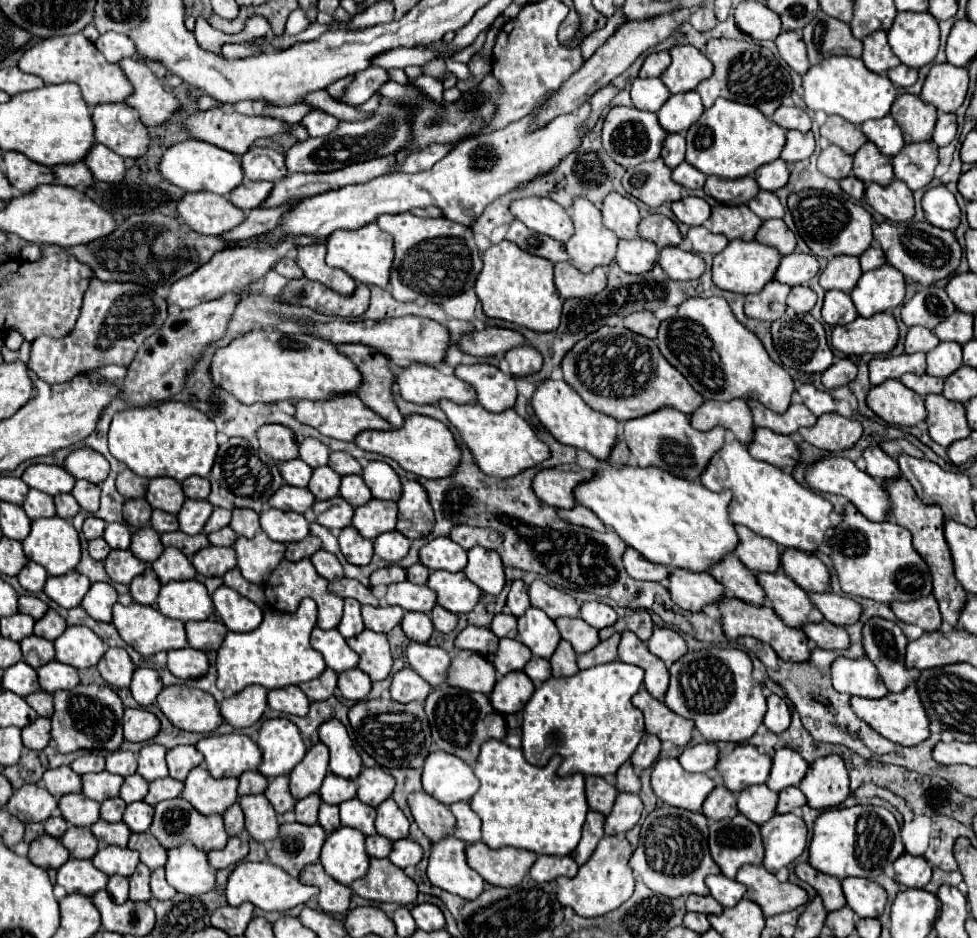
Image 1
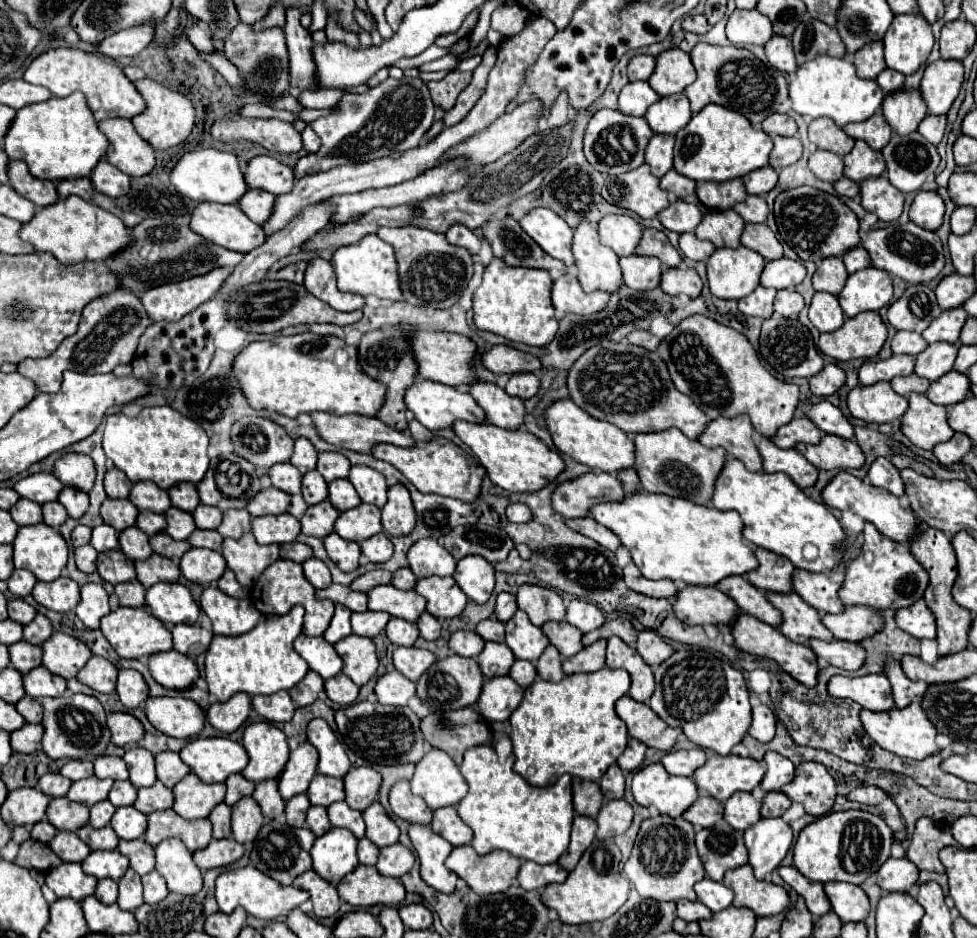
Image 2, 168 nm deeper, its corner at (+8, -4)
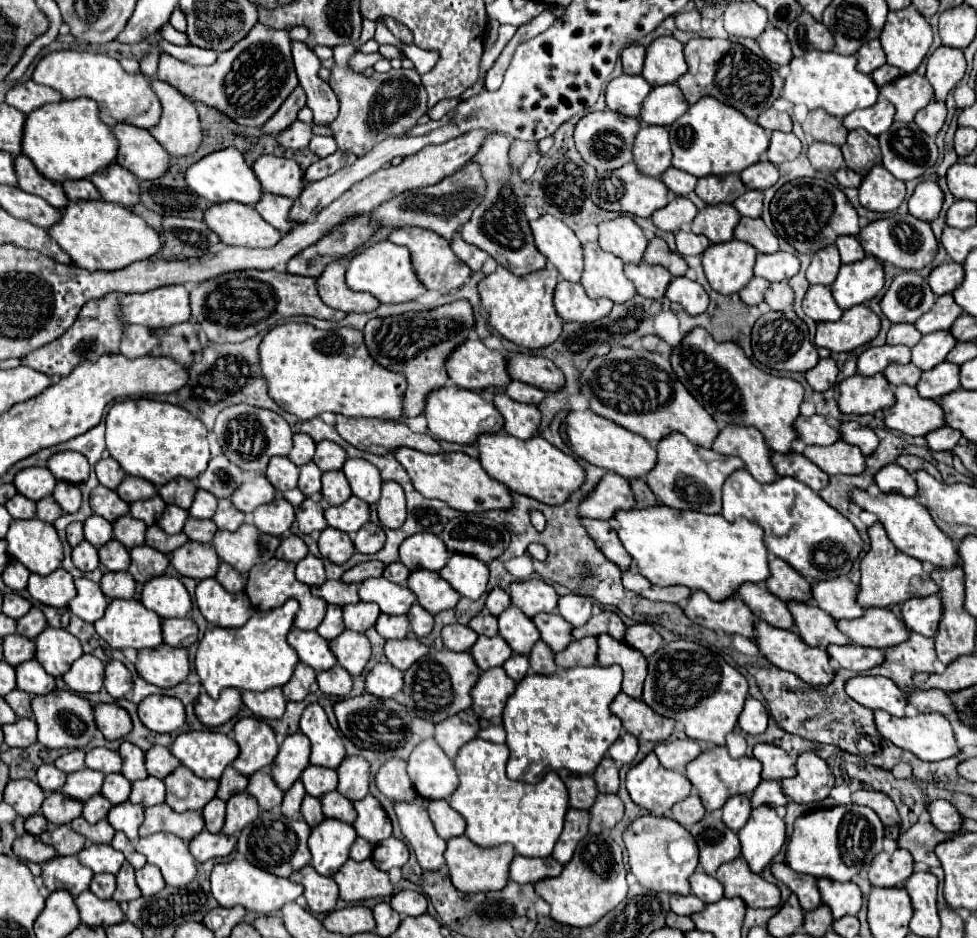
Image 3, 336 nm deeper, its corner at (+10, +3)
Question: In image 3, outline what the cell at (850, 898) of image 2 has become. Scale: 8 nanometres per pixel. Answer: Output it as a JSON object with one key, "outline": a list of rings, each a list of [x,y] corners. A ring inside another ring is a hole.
{"outline":[[[818,879],[818,889],[822,901],[832,909],[834,919],[840,919],[844,915],[856,915],[862,907],[860,887],[852,881],[840,883],[832,879]]]}

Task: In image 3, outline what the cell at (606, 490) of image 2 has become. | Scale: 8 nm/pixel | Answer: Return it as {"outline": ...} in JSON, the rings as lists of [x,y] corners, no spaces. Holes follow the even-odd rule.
{"outline":[[[606,473],[598,485],[580,501],[578,517],[590,519],[610,519],[618,509],[632,509],[634,495],[630,491],[630,483],[616,475]]]}

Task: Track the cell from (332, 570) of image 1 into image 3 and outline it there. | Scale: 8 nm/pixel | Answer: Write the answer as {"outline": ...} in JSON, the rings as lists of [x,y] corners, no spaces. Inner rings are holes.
{"outline":[[[306,555],[302,561],[296,563],[296,577],[298,581],[306,583],[306,585],[320,585],[326,581],[326,573],[324,573],[324,565],[322,559],[314,557],[314,555]]]}

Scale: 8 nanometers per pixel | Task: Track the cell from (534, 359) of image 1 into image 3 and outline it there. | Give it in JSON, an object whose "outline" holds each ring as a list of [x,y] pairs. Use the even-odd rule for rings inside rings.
{"outline":[[[510,381],[506,387],[506,395],[512,397],[514,401],[520,403],[530,403],[530,405],[538,405],[544,399],[544,391],[532,387],[532,385],[524,385],[522,381]]]}

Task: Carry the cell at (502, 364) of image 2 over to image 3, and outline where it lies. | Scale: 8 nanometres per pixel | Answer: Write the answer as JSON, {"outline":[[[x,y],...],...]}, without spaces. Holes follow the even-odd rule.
{"outline":[[[512,353],[506,361],[506,367],[508,367],[508,373],[512,379],[536,385],[544,391],[558,389],[564,385],[562,371],[546,357]]]}

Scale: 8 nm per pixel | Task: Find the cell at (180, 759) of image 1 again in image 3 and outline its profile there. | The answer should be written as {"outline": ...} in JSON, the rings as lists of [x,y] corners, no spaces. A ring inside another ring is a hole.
{"outline":[[[154,745],[148,753],[146,753],[146,769],[150,775],[158,777],[158,779],[166,779],[176,767],[180,767],[182,763],[170,753],[168,747],[162,745]]]}

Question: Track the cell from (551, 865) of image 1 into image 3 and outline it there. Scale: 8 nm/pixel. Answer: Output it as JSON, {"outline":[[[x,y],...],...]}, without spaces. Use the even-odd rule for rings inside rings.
{"outline":[[[516,855],[510,865],[510,879],[516,883],[536,883],[546,877],[556,877],[562,873],[562,865],[552,857],[528,859]]]}

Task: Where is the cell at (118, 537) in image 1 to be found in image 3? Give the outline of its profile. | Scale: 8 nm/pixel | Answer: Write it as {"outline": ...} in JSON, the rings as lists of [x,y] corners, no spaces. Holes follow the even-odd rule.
{"outline":[[[92,515],[84,521],[84,537],[90,541],[94,547],[102,547],[112,539],[112,523],[108,523],[100,515]]]}

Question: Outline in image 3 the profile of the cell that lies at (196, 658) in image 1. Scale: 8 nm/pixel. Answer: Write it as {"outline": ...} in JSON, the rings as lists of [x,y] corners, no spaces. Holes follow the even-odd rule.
{"outline":[[[158,645],[154,649],[140,649],[136,669],[140,677],[158,687],[174,687],[184,683],[190,673],[188,651],[172,645]]]}

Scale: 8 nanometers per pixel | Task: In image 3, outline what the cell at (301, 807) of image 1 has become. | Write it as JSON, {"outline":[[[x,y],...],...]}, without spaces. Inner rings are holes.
{"outline":[[[296,781],[296,783],[284,793],[284,801],[282,801],[282,813],[284,813],[284,817],[288,817],[288,819],[300,819],[300,817],[302,817],[300,805],[302,805],[304,795],[306,795],[306,791],[304,791],[302,781]]]}

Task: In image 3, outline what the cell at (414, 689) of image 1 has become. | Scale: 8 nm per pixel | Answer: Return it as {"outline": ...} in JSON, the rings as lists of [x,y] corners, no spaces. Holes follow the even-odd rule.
{"outline":[[[378,663],[368,675],[366,675],[366,691],[374,697],[392,699],[398,695],[404,687],[402,671],[396,669],[390,663]]]}

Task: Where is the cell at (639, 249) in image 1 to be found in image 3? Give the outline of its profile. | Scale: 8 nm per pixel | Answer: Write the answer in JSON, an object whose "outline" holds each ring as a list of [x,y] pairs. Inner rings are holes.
{"outline":[[[640,261],[640,265],[624,265],[624,273],[634,283],[636,291],[650,299],[660,299],[672,279],[668,269],[662,265],[648,265],[646,261]]]}

